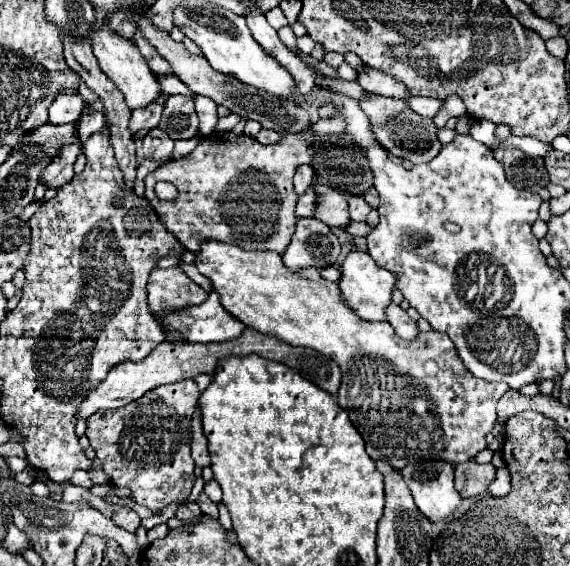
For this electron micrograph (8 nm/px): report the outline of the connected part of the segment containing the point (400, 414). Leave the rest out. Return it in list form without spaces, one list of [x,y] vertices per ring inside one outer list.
[[[204,242],[196,254],[196,268],[212,280],[214,290],[222,296],[222,306],[246,326],[280,338],[294,346],[308,346],[338,362],[342,370],[342,384],[338,390],[338,404],[350,408],[350,420],[366,442],[366,452],[372,460],[384,460],[402,470],[420,462],[448,462],[462,464],[472,460],[486,448],[486,434],[496,422],[496,402],[508,390],[506,384],[478,380],[460,362],[456,346],[448,334],[422,332],[416,340],[406,342],[394,334],[390,322],[362,320],[340,298],[338,284],[320,276],[316,268],[290,272],[282,256],[276,252],[248,252],[224,242]]]

